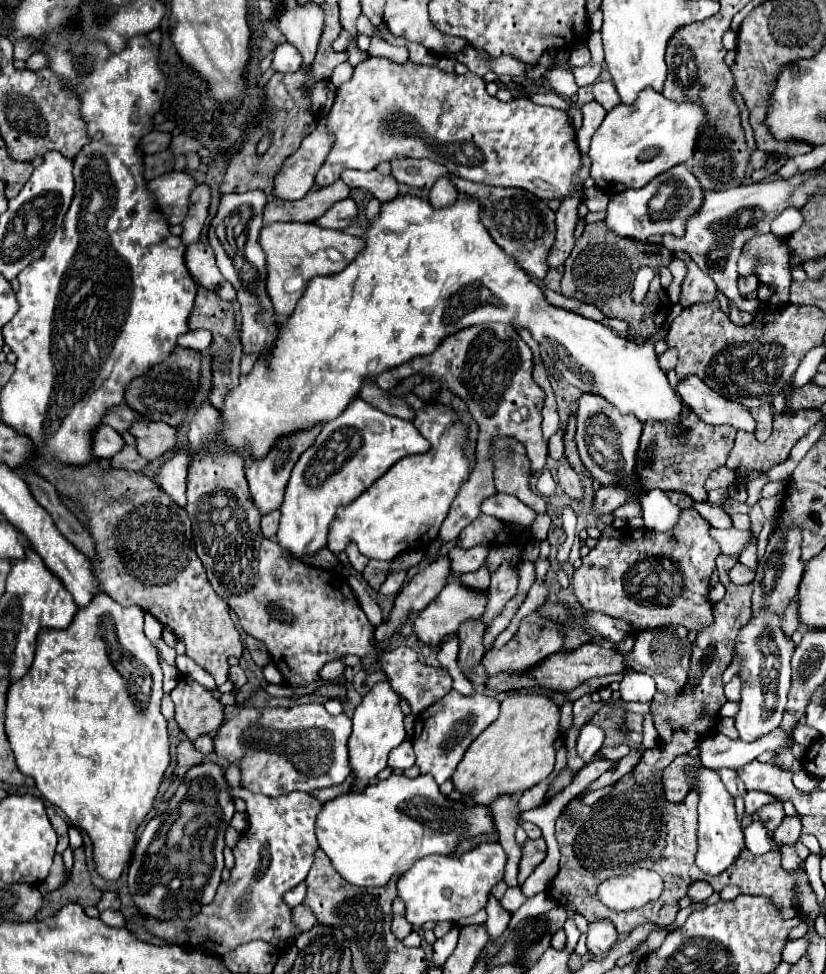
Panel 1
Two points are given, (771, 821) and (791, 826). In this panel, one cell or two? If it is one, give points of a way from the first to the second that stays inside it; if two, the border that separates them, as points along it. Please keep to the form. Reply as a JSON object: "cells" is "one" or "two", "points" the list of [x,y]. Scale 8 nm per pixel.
{"cells":"two","points":[[787,816],[783,819],[782,823],[774,833],[774,838],[777,842],[787,845]]}

